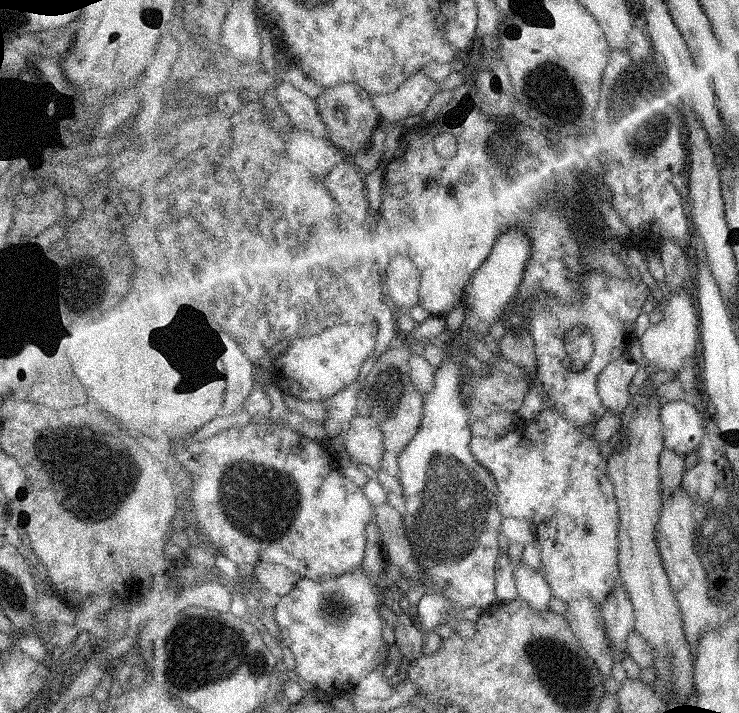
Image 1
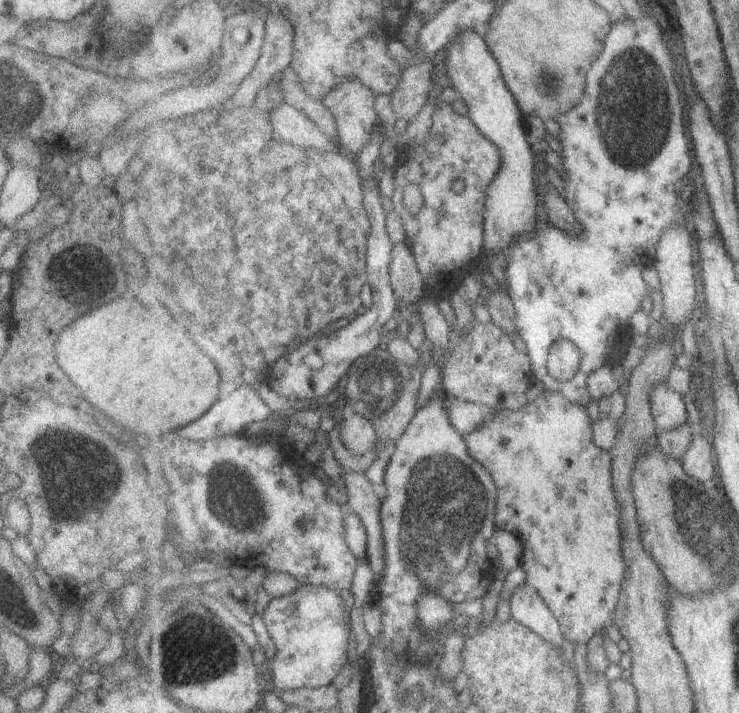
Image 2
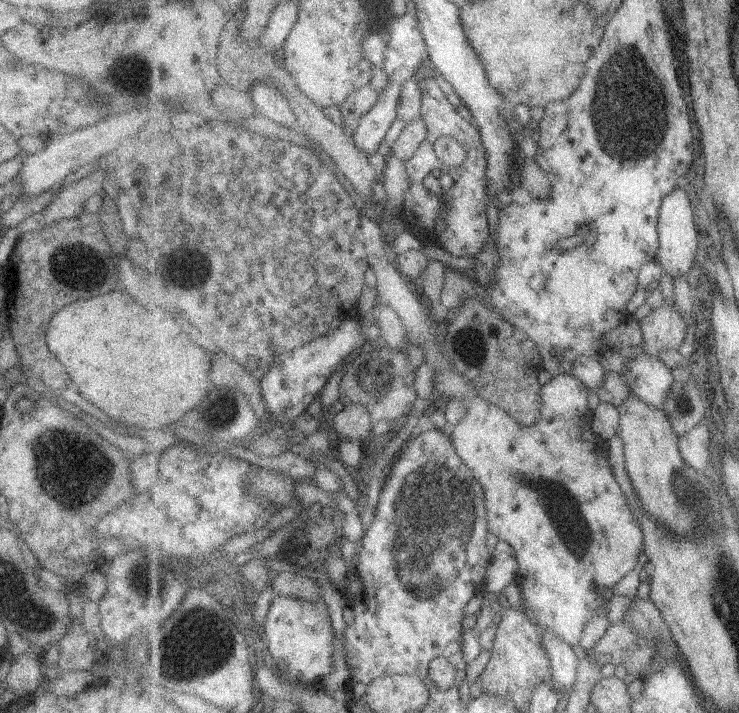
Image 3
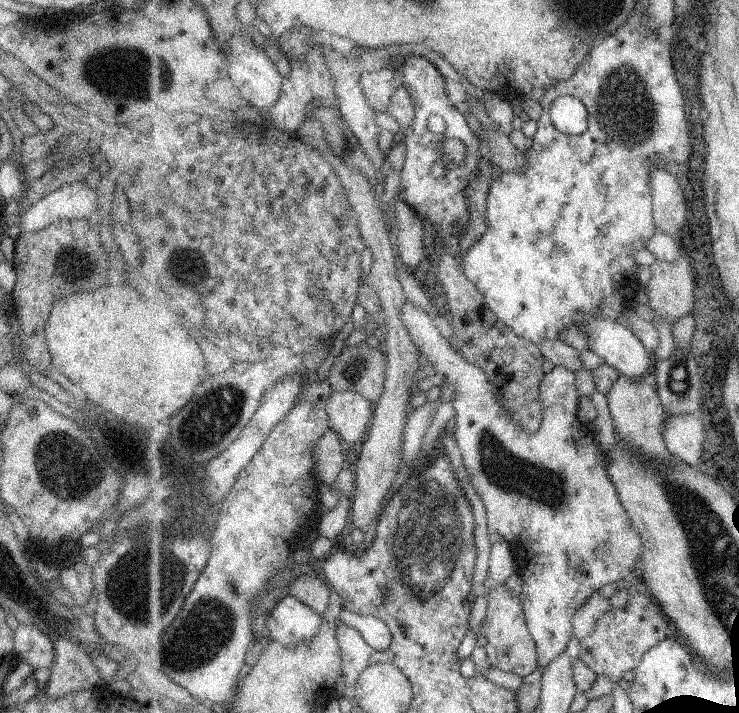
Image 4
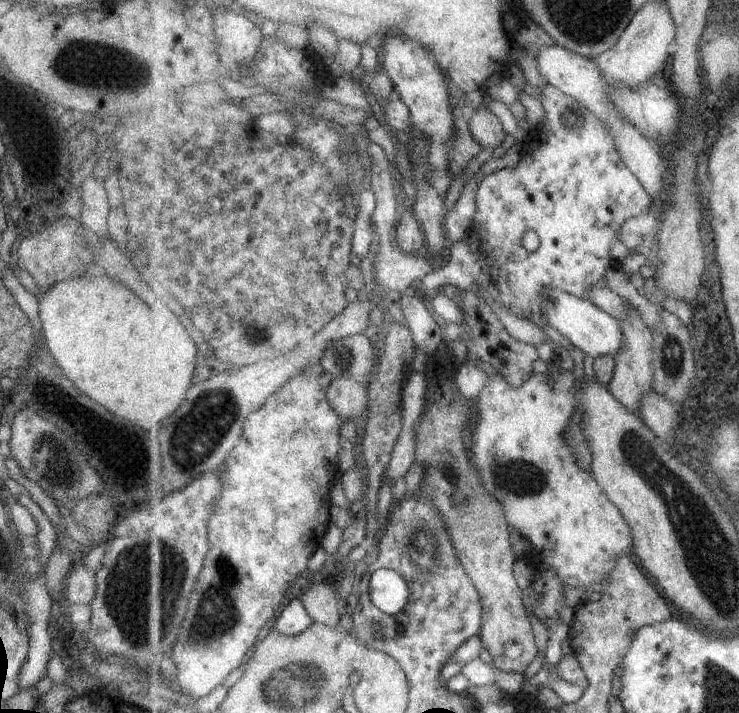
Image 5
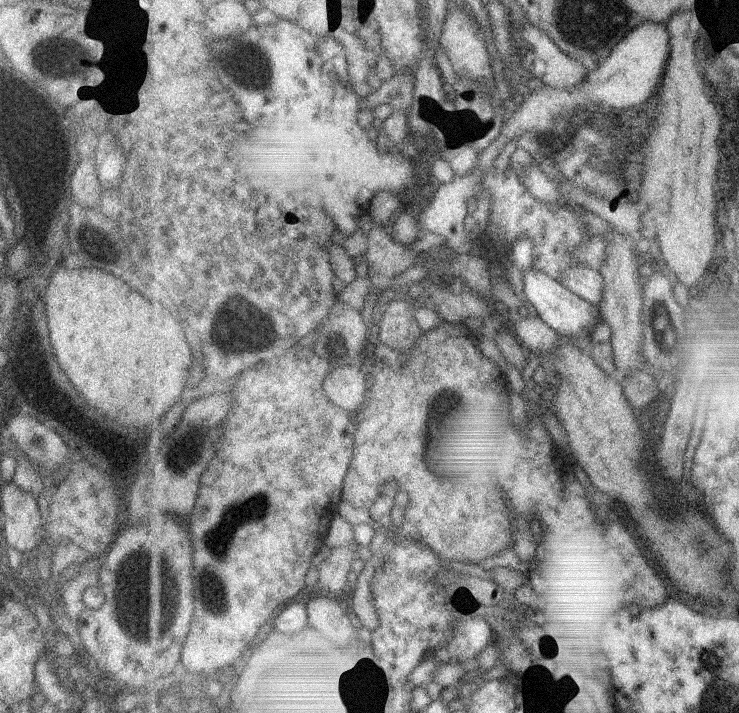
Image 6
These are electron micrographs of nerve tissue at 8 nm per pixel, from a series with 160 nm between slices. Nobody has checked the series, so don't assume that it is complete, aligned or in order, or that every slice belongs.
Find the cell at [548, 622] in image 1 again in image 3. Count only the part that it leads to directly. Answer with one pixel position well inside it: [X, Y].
[519, 663]

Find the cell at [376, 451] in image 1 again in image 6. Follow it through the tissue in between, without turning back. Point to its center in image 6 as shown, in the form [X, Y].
[348, 387]

